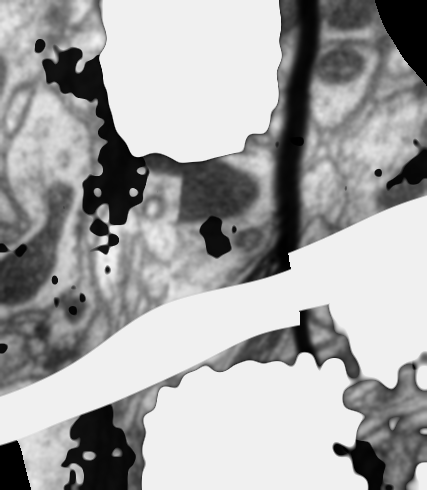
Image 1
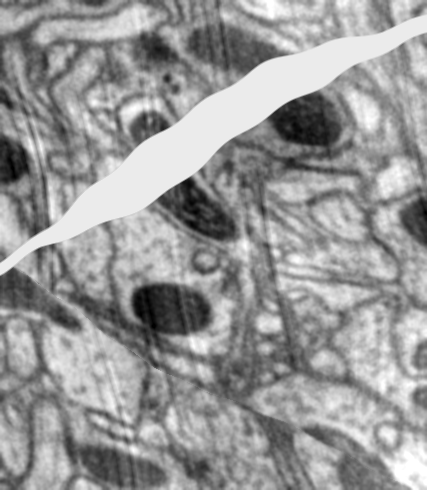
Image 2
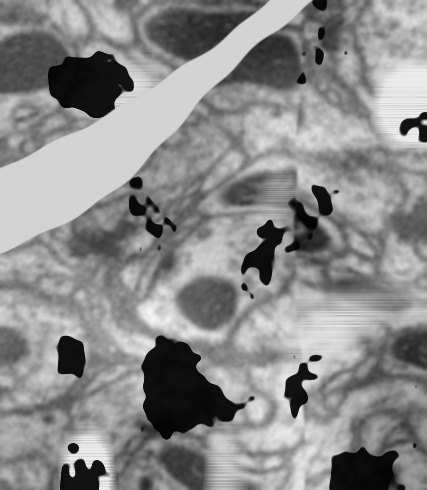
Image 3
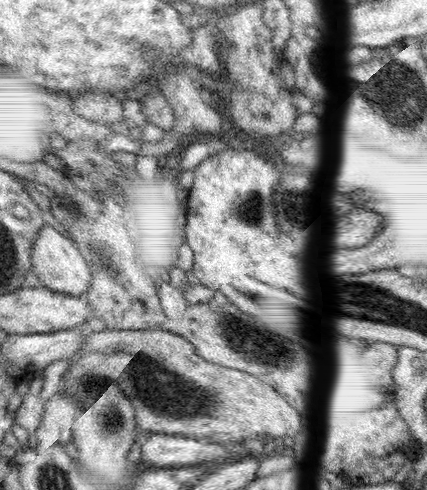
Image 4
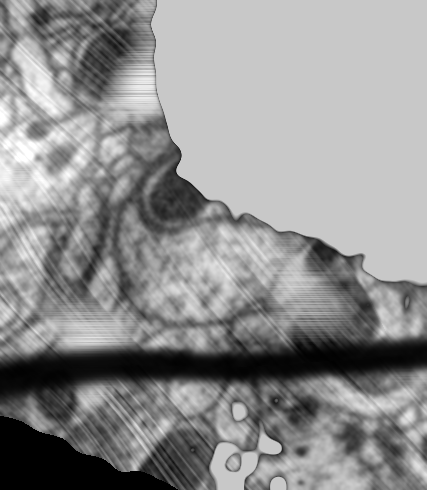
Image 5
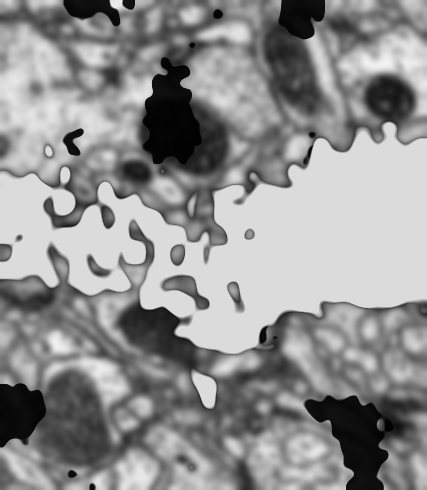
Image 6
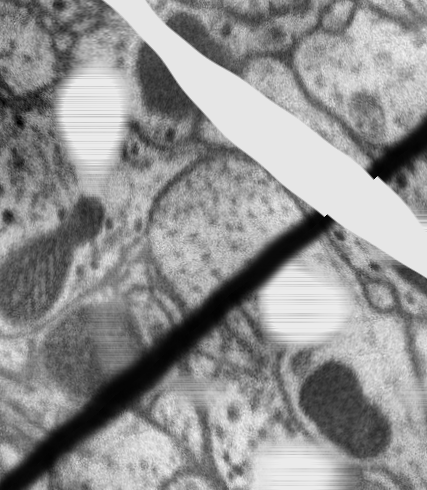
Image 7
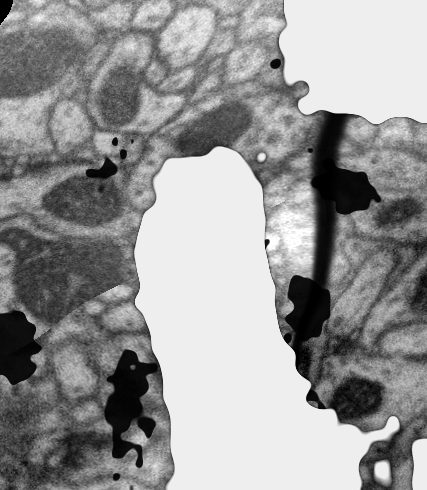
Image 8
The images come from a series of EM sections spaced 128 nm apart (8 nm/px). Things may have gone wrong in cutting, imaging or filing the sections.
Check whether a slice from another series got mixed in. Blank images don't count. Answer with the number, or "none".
7

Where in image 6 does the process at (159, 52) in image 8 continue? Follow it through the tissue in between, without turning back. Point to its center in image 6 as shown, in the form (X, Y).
(137, 471)

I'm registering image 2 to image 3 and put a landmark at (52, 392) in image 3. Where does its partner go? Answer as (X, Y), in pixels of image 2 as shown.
(313, 489)

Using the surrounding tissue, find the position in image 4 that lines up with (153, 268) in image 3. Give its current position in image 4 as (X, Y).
(179, 203)

